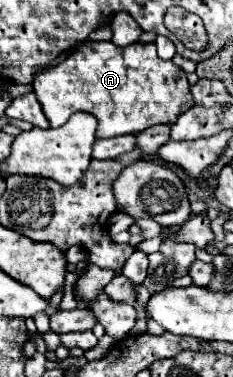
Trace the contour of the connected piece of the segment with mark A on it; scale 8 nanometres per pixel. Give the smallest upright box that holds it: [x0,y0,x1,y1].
[34,41,192,137]

